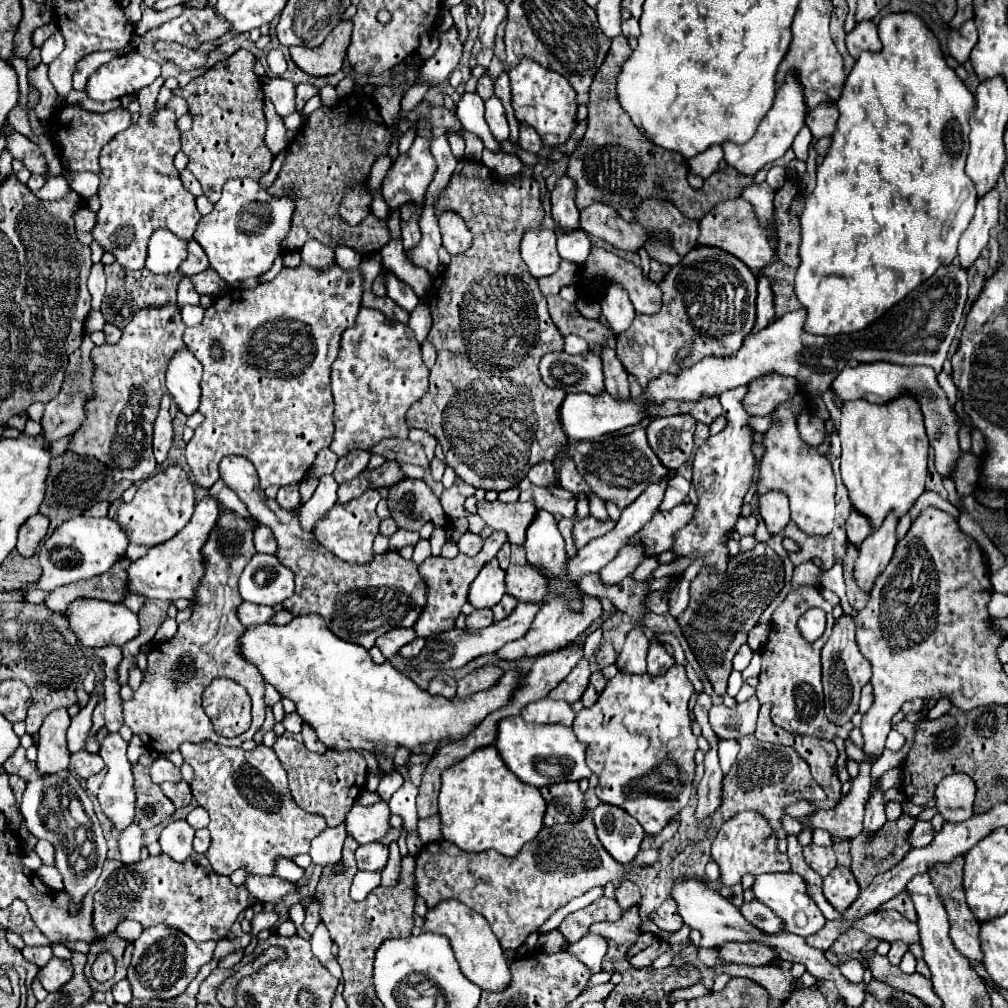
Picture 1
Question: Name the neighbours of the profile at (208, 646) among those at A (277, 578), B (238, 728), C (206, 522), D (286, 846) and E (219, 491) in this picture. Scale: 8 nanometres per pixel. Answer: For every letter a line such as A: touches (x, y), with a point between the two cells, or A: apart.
A: touches (240, 574)
B: touches (208, 715)
C: touches (201, 554)
D: touches (208, 741)
E: touches (235, 513)

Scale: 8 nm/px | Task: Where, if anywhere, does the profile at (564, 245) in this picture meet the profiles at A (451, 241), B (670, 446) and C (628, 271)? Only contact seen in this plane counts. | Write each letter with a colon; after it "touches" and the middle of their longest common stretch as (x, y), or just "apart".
A: apart
B: apart
C: touches (587, 257)

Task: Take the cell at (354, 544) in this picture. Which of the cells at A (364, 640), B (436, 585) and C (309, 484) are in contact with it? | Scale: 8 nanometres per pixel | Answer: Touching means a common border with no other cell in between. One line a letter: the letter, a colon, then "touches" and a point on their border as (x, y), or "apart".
A: touches (337, 555)
B: apart
C: apart

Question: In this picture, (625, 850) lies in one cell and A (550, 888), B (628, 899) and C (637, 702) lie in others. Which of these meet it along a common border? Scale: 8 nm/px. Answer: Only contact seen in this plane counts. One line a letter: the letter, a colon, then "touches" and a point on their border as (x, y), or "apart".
A: touches (602, 844)
B: apart
C: touches (627, 813)

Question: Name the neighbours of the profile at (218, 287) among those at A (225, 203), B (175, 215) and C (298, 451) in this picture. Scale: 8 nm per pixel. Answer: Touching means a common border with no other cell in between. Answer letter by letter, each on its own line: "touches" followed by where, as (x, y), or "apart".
A: touches (219, 276)
B: apart
C: touches (222, 294)

